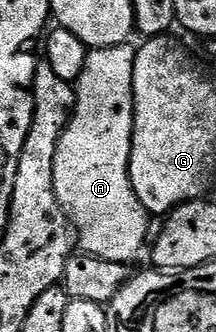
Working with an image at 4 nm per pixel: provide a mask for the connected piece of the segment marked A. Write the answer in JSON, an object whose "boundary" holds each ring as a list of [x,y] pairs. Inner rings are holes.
{"boundary":[[[126,43],[92,50],[75,82],[73,116],[57,144],[55,151],[55,173],[53,186],[61,210],[69,218],[76,240],[90,257],[108,261],[132,262],[132,257],[145,245],[149,233],[151,214],[139,203],[129,178],[129,160],[133,142],[133,76],[135,75],[135,55],[137,49]]]}

